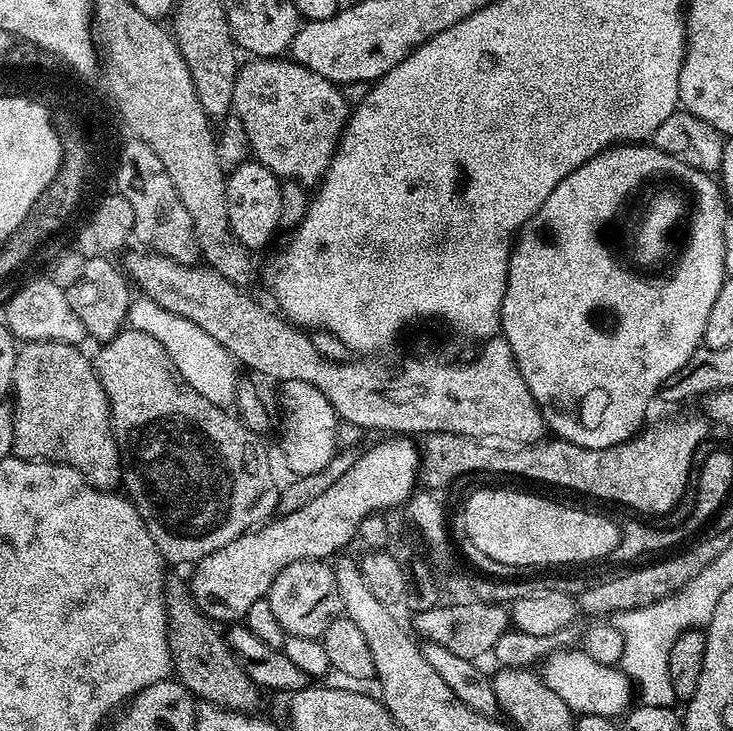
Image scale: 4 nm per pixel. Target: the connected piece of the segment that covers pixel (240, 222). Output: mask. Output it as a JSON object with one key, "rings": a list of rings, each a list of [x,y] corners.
{"rings":[[[250,158],[246,163],[231,169],[226,176],[226,214],[230,218],[230,230],[238,242],[249,250],[264,248],[272,240],[272,235],[281,227],[279,215],[282,214],[282,181],[274,175],[266,166],[262,166],[259,160]]]}

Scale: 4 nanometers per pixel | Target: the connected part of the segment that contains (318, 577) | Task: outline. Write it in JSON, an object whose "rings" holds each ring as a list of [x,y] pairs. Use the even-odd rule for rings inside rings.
{"rings":[[[299,560],[286,566],[274,578],[266,598],[278,622],[282,622],[282,630],[289,636],[323,637],[332,619],[341,611],[335,571],[323,560]]]}

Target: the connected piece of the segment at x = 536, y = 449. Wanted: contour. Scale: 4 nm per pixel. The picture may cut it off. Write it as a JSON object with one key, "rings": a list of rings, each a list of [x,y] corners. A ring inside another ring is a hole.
{"rings":[[[700,416],[664,420],[653,428],[645,427],[626,443],[609,448],[579,448],[569,440],[559,438],[545,438],[527,446],[491,448],[491,443],[476,440],[473,436],[433,432],[423,437],[424,444],[422,440],[422,480],[428,483],[425,485],[429,489],[441,490],[459,476],[468,476],[471,472],[509,472],[512,476],[525,476],[528,480],[552,484],[553,489],[570,488],[579,495],[581,492],[596,500],[637,508],[636,512],[640,514],[649,512],[652,516],[660,516],[683,498],[687,488],[689,491],[690,477],[694,472],[692,455],[696,447],[710,436],[709,421]]]}

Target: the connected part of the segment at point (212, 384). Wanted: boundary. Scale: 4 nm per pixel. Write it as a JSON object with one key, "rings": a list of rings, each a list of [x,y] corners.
{"rings":[[[143,294],[137,295],[129,306],[126,324],[142,334],[150,334],[150,338],[170,354],[170,362],[174,362],[178,374],[182,374],[182,378],[186,378],[186,382],[194,386],[206,402],[214,402],[214,406],[225,410],[235,405],[238,365],[216,339],[202,330],[202,326],[194,326],[194,322],[190,322],[190,318],[182,318],[182,314],[170,314],[170,310],[158,306],[158,302]]]}

